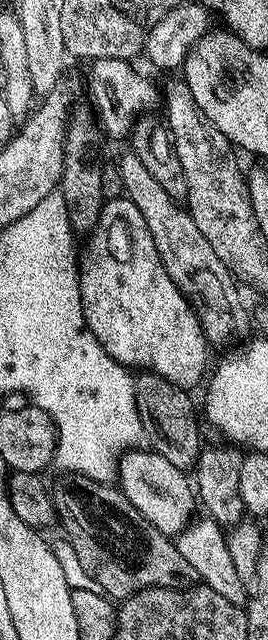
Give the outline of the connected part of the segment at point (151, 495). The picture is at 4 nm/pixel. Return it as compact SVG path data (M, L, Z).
M134 448L122 454L117 463L115 478L127 500L131 500L131 504L135 504L139 513L151 525L159 528L159 532L176 536L194 517L195 490L190 479L189 482L185 479L188 478L186 471L177 470L175 464L171 464L171 460L163 460L163 456L154 454L152 449Z

